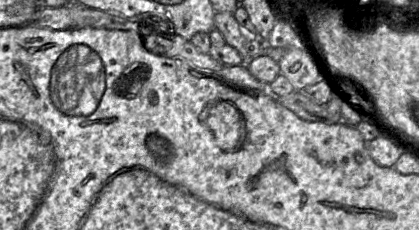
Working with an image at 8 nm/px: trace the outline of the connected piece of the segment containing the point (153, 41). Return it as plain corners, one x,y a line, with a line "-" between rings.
148,34
143,35
143,37
144,48
153,55
184,59
199,69
206,69
206,71
212,72
217,72
223,66
226,66
213,59
209,54
202,53
190,40
186,40
181,36
162,38

